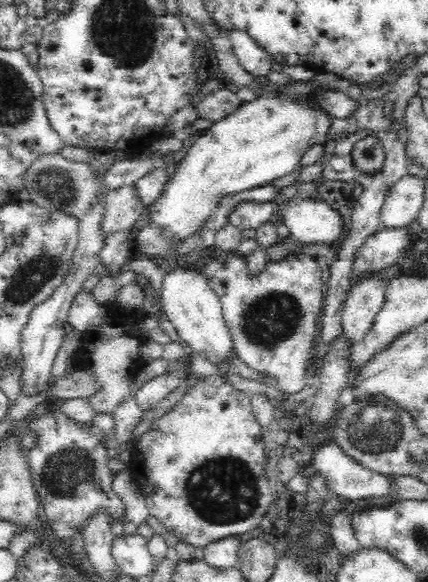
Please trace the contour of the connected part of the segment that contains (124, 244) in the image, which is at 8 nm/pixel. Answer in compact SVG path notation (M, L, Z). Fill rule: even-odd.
M117 229L105 234L103 249L100 251L101 264L109 271L109 276L119 275L119 268L131 256L133 232Z

